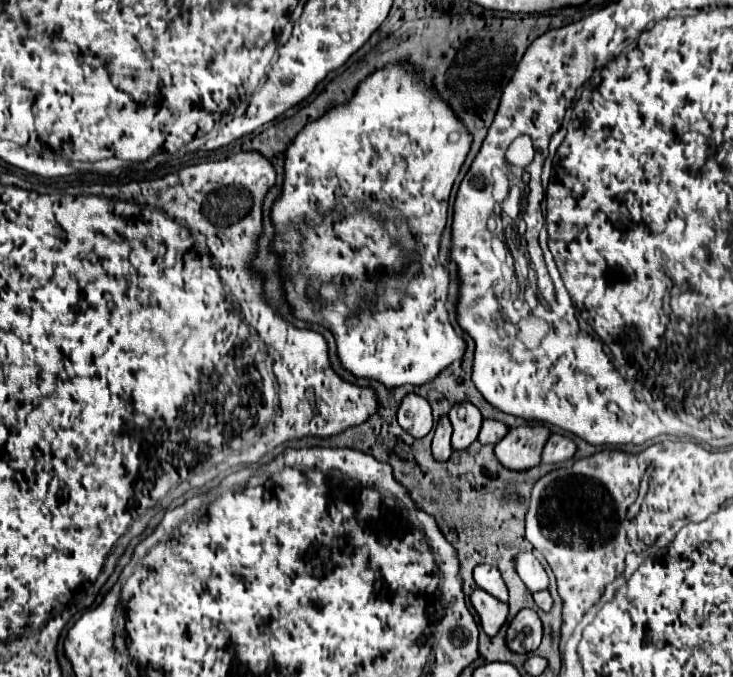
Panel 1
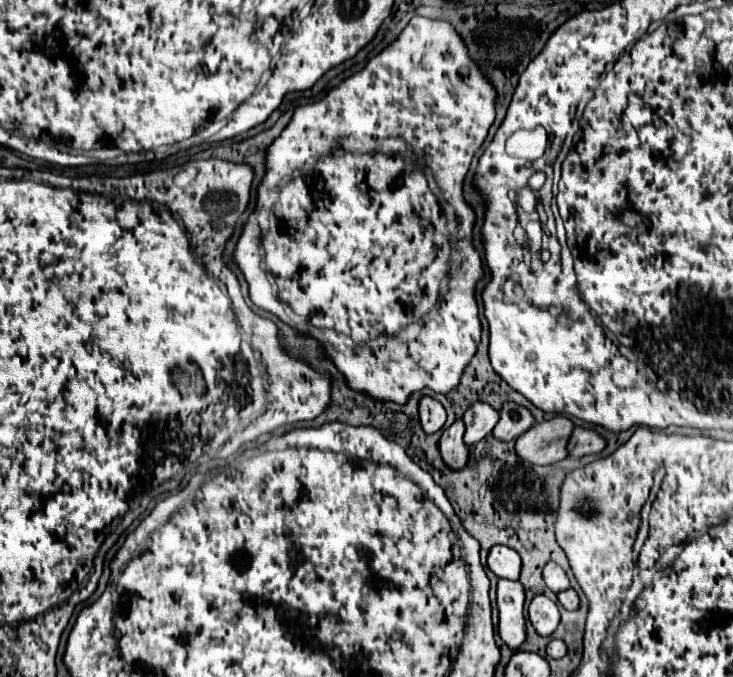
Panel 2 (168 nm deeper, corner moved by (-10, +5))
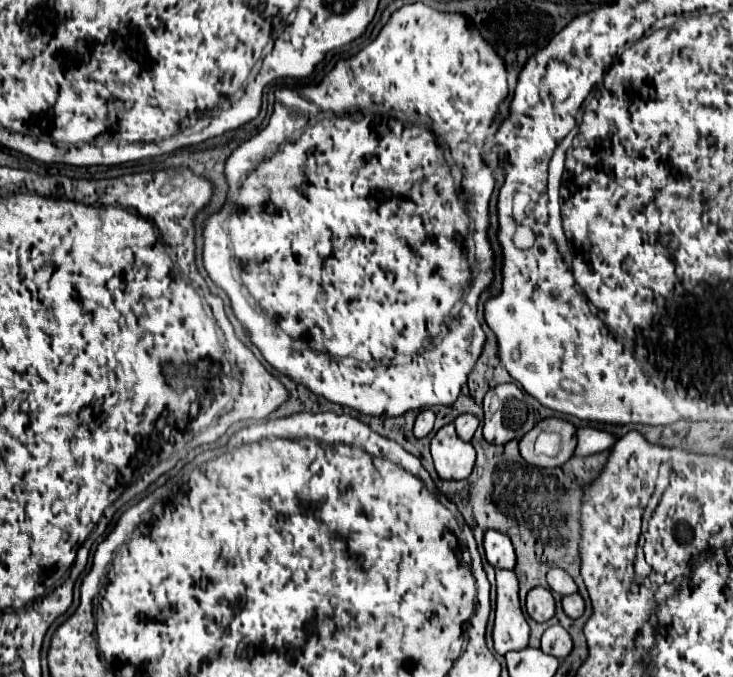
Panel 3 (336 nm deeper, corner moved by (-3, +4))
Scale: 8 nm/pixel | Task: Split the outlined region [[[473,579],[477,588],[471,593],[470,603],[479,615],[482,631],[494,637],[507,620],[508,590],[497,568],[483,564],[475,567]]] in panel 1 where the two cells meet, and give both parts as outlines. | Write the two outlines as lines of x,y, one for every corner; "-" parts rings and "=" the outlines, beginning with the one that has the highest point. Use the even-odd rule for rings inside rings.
483,564
475,567
473,579
477,588
489,593
502,603
508,603
508,590
497,568
=
479,588
471,593
470,601
481,619
482,631
489,637
498,634
499,629
507,620
509,604
498,601
494,596

